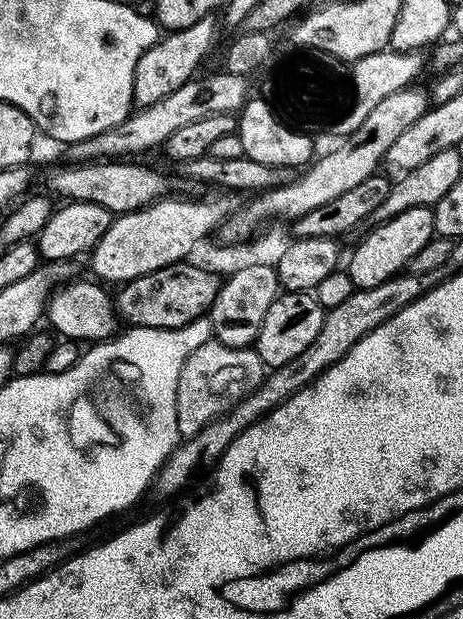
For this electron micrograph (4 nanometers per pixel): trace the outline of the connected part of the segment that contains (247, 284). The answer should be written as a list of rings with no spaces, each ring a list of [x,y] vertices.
[[[246,264],[238,268],[230,277],[222,280],[222,288],[216,294],[208,319],[213,339],[224,346],[233,348],[249,348],[257,341],[260,326],[264,326],[264,314],[268,314],[268,306],[280,294],[278,269],[266,264]]]

